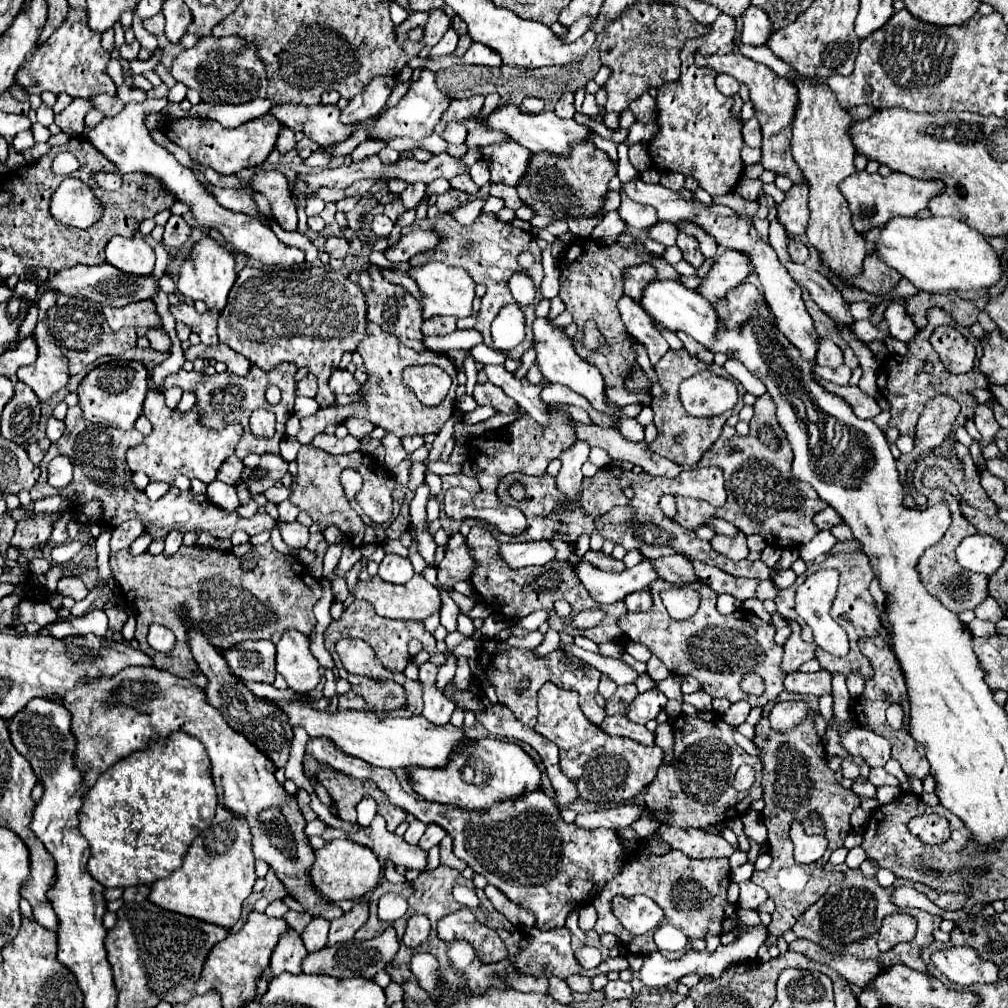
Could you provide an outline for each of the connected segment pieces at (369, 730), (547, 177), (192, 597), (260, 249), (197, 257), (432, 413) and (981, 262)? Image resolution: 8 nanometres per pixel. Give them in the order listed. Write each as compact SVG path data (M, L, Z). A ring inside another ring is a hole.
M276 702L290 718L292 726L304 726L310 738L314 736L326 736L334 740L334 744L350 754L358 756L364 762L378 766L378 768L440 768L448 766L448 760L452 754L456 754L456 748L460 748L468 738L462 728L456 728L452 724L436 726L428 722L424 716L412 716L412 718L380 718L374 712L336 712L334 716L324 710L314 710L308 704L302 702Z
M590 142L576 144L568 160L548 154L534 154L526 178L518 184L518 194L524 204L536 210L538 216L590 218L604 206L602 196L606 194L608 182L616 176L616 172L618 164L612 162L604 150Z
M268 541L265 544L258 544L248 552L246 560L256 560L256 566L252 570L244 570L242 562L232 554L232 552L220 552L216 548L202 548L202 546L180 546L180 550L170 556L164 558L160 556L150 556L150 554L140 554L140 556L130 556L128 550L118 550L110 554L110 566L114 572L114 580L120 584L120 592L124 594L126 602L132 604L132 608L136 610L136 640L140 642L140 650L148 656L154 658L154 666L160 670L168 670L174 676L182 676L188 678L192 684L206 688L208 686L208 678L204 674L200 674L196 660L192 658L190 646L188 646L188 628L200 628L200 632L208 638L208 642L212 642L212 646L216 650L228 650L228 646L236 646L236 642L248 640L248 638L270 638L272 642L278 642L284 630L296 628L302 634L310 634L310 630L316 624L314 618L314 604L316 600L322 596L322 586L320 582L306 570L306 566L302 566L294 556L286 556L280 554L272 548L272 544ZM150 624L162 624L166 628L170 628L176 634L176 646L172 652L156 652L154 648L148 646L146 642L146 632Z
M166 98L162 100L146 100L142 104L126 104L126 108L112 118L104 118L98 126L94 128L84 128L84 138L98 150L102 152L116 168L120 174L128 174L128 172L142 172L148 174L152 178L156 178L158 182L164 184L164 190L168 194L174 194L174 198L186 206L190 206L190 212L194 214L194 220L208 228L208 230L218 230L226 242L230 242L238 252L266 264L266 266L278 266L282 268L290 268L296 265L305 264L305 253L294 246L286 246L278 240L278 236L272 232L270 226L262 224L258 218L252 218L248 214L242 212L232 212L224 206L218 204L218 200L206 190L204 184L200 184L200 180L196 178L196 174L182 166L166 148L158 146L148 128L144 126L144 114L146 112L160 112L164 106L168 104Z
M202 238L194 246L192 254L180 266L180 278L178 278L176 286L178 286L180 294L184 294L192 300L202 300L208 308L222 312L222 308L226 306L226 300L228 300L228 292L236 282L234 266L236 266L236 260L234 260L232 252L228 252L224 246L220 246L212 238Z
M368 322L368 336L364 338L364 342L360 342L358 350L356 350L362 358L364 358L364 366L368 370L368 380L362 384L360 394L362 398L358 402L352 402L348 406L328 406L328 408L320 408L316 414L302 418L302 430L296 436L302 444L308 444L316 434L324 432L326 426L336 426L342 424L346 418L366 418L370 420L374 426L380 426L400 438L404 436L412 436L412 434L432 434L432 432L440 432L440 428L448 422L448 418L454 412L454 390L456 390L456 370L452 368L452 388L448 392L448 396L444 398L444 402L440 406L424 406L416 394L410 392L410 388L404 386L402 382L402 370L408 366L408 354L414 354L414 350L402 346L396 342L394 336L386 334L384 330L380 330L380 326L376 326L374 322Z
M892 218L876 240L878 258L898 270L918 290L926 292L980 292L1002 280L1000 256L988 240L954 218Z

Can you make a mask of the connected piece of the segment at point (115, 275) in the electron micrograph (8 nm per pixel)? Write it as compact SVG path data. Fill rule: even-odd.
M108 262L96 264L96 266L72 266L70 270L60 270L56 272L52 278L48 278L48 290L58 290L64 292L68 296L76 296L76 294L86 294L90 300L102 302L102 304L110 304L110 306L126 306L130 302L138 302L138 300L150 300L160 292L160 284L156 280L154 274L150 274L148 278L140 278L134 274L124 274L122 270L116 270L114 266L110 266Z

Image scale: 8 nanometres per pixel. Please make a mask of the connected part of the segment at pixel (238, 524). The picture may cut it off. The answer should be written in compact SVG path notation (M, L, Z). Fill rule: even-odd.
M78 406L68 408L68 414L64 418L66 424L66 432L64 436L54 442L44 460L40 462L42 468L42 476L36 482L36 486L30 490L32 500L40 500L52 494L60 494L64 498L68 498L74 506L84 506L86 502L100 502L100 510L102 510L102 518L106 518L106 524L110 524L112 528L120 526L122 522L136 518L144 524L144 532L148 532L152 536L152 540L166 540L166 536L172 530L178 532L210 532L216 538L230 538L236 530L244 530L250 536L260 534L264 530L272 530L274 528L274 518L270 518L268 514L256 514L254 518L242 518L238 514L226 512L222 508L218 508L216 504L212 504L210 500L206 500L202 496L202 504L196 502L196 496L186 490L178 490L172 486L172 490L168 490L160 500L152 502L142 490L134 488L132 482L132 472L128 470L128 462L126 462L126 452L132 446L138 446L144 436L138 430L118 430L112 426L102 426L102 424L92 424L82 416L82 410ZM58 454L66 454L72 460L74 466L74 480L70 482L70 486L66 488L52 488L48 484L48 462L52 458L56 458Z

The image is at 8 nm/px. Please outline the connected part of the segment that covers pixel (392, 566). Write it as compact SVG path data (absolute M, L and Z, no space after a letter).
M386 554L384 560L380 562L378 576L392 584L404 584L414 576L414 568L408 558L398 554Z

